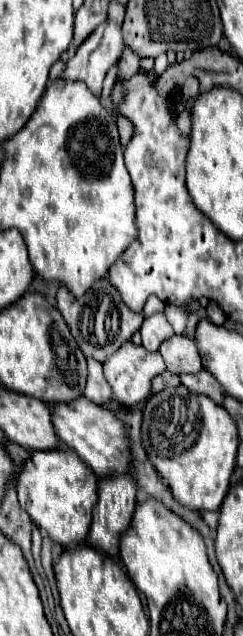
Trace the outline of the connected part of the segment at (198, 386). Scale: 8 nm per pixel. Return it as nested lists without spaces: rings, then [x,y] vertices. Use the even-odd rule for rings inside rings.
[[[202,369],[198,373],[184,373],[184,375],[180,375],[180,381],[190,391],[208,393],[208,397],[212,397],[218,403],[222,403],[224,397],[226,397],[226,391],[222,389],[222,385],[210,373],[206,373],[206,369]]]

